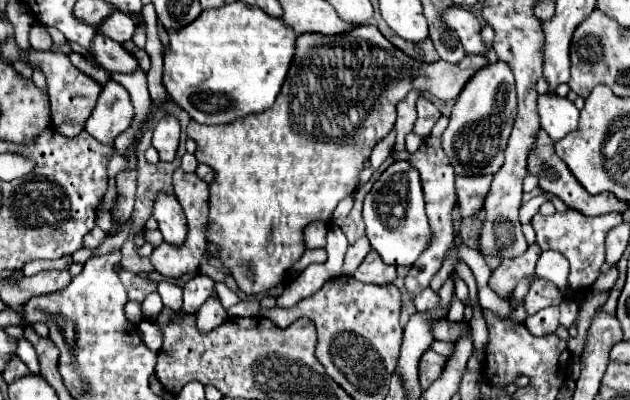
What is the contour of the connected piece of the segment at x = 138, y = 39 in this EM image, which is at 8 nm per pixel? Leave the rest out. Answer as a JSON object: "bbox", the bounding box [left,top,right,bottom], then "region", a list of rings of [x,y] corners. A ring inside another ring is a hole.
{"bbox":[132,16,146,48],"region":[[[132,16],[132,20],[136,20],[136,36],[132,38],[136,42],[138,48],[144,48],[144,42],[146,42],[146,24],[144,24],[144,16]]]}

